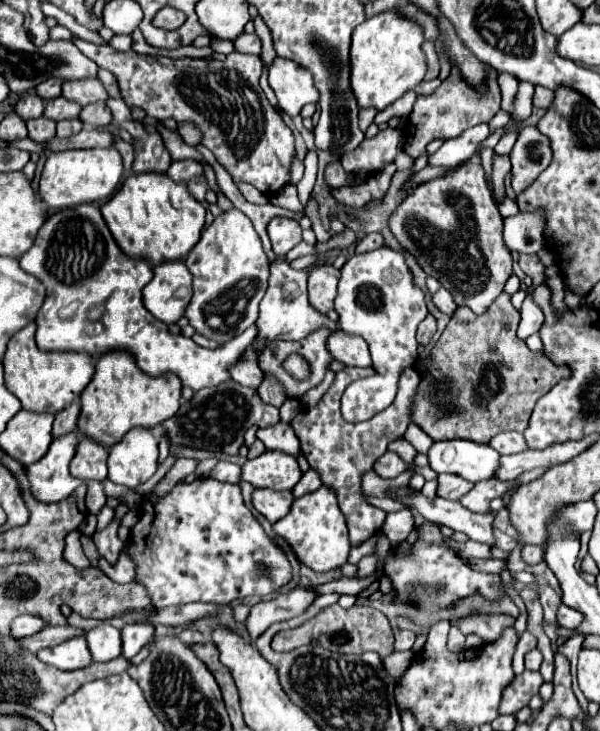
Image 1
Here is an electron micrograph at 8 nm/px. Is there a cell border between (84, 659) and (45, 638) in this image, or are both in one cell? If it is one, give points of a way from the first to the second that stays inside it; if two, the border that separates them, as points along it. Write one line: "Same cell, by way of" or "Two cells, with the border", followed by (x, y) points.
Two cells, with the border (36, 654), (45, 647), (54, 647), (55, 645), (60, 645), (61, 643), (63, 643), (63, 641), (73, 640), (75, 637), (85, 636)

